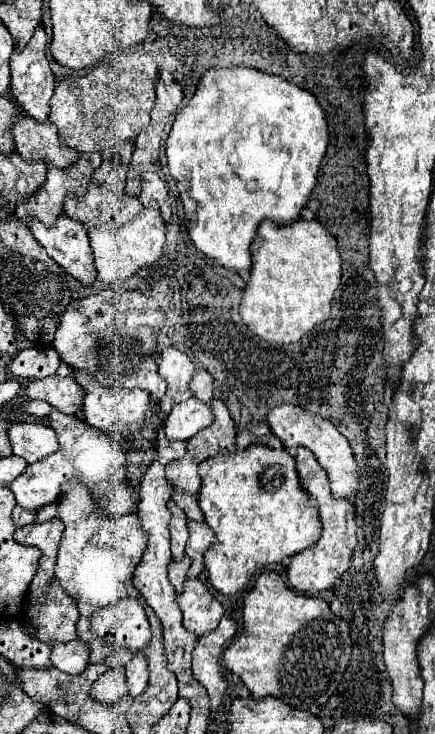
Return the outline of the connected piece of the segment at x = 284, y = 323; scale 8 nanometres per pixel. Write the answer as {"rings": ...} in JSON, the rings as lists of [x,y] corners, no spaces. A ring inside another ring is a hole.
{"rings":[[[296,220],[290,226],[262,222],[252,244],[252,272],[242,294],[240,316],[266,342],[298,342],[330,318],[332,296],[340,286],[340,276],[342,258],[336,240],[318,220]]]}

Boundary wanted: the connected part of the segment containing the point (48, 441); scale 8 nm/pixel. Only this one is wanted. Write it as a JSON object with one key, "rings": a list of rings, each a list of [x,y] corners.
{"rings":[[[12,424],[8,434],[14,454],[22,456],[28,464],[40,462],[60,448],[56,432],[46,424]]]}

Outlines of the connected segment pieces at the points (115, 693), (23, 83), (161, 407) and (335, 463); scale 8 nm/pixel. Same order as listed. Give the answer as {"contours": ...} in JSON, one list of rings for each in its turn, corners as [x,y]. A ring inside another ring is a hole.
{"contours":[[[[112,664],[108,668],[106,674],[102,674],[92,690],[90,690],[90,696],[94,700],[100,700],[100,702],[106,702],[106,704],[112,704],[112,706],[118,706],[118,702],[126,696],[126,676],[124,676],[124,666],[116,666]]],[[[36,26],[30,42],[26,46],[14,46],[14,52],[10,56],[10,68],[12,68],[12,86],[14,96],[22,104],[22,108],[36,120],[48,120],[48,100],[56,86],[56,76],[50,70],[48,58],[46,58],[46,32],[44,26]]],[[[168,346],[160,352],[158,368],[160,368],[160,376],[168,384],[168,390],[166,390],[164,398],[158,402],[158,412],[160,414],[170,414],[174,404],[184,402],[192,396],[190,390],[188,390],[188,382],[192,378],[194,364],[182,350],[178,350],[174,346]]],[[[282,402],[276,404],[272,408],[272,412],[268,412],[268,426],[272,430],[272,434],[276,438],[280,438],[280,442],[286,448],[292,446],[304,446],[308,450],[314,452],[318,464],[328,470],[328,478],[330,478],[330,488],[332,494],[336,498],[348,498],[350,502],[354,502],[354,494],[356,494],[356,462],[352,456],[352,448],[346,442],[346,438],[336,430],[334,424],[330,424],[328,420],[324,420],[322,416],[304,416],[304,412],[300,412],[300,406]]]]}

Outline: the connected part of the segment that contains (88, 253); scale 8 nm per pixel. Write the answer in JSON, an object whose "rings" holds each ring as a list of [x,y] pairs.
{"rings":[[[64,212],[58,214],[56,222],[52,228],[44,226],[38,218],[30,220],[30,230],[34,234],[34,238],[44,246],[44,250],[48,252],[50,258],[54,258],[70,276],[78,278],[82,284],[92,284],[96,280],[96,270],[94,270],[94,256],[92,256],[92,248],[88,244],[88,234],[86,234],[86,226],[80,224],[76,218],[66,216]]]}

